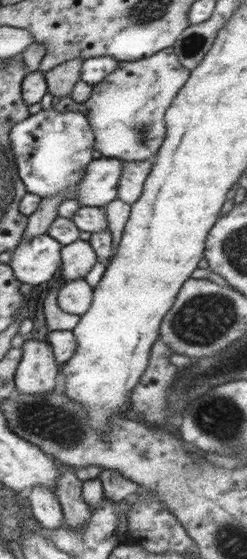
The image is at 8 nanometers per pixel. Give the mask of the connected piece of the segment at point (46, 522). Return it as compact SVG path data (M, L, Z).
M36 485L26 493L30 511L42 527L56 530L64 520L61 504L51 489Z

